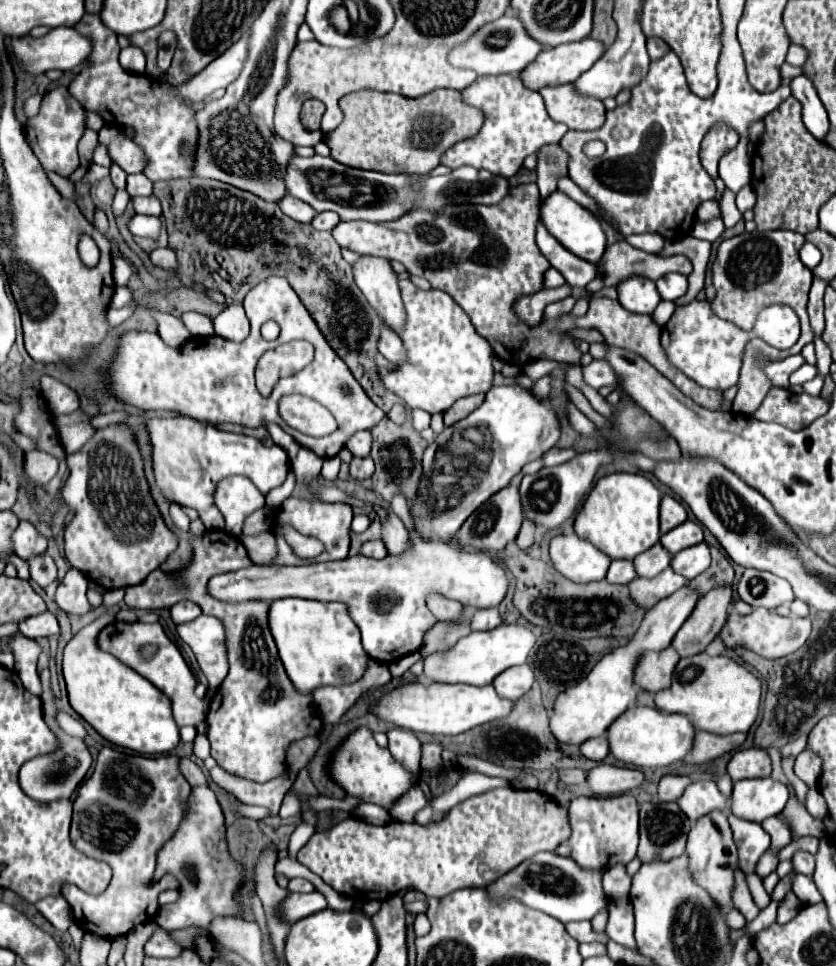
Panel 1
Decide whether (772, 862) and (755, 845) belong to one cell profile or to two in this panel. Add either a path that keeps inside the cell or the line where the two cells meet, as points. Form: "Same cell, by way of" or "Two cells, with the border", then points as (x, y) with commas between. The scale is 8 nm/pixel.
Two cells, with the border (755, 871), (755, 867), (757, 866), (758, 860), (762, 857), (762, 854), (764, 854), (764, 852), (767, 852), (769, 849)

